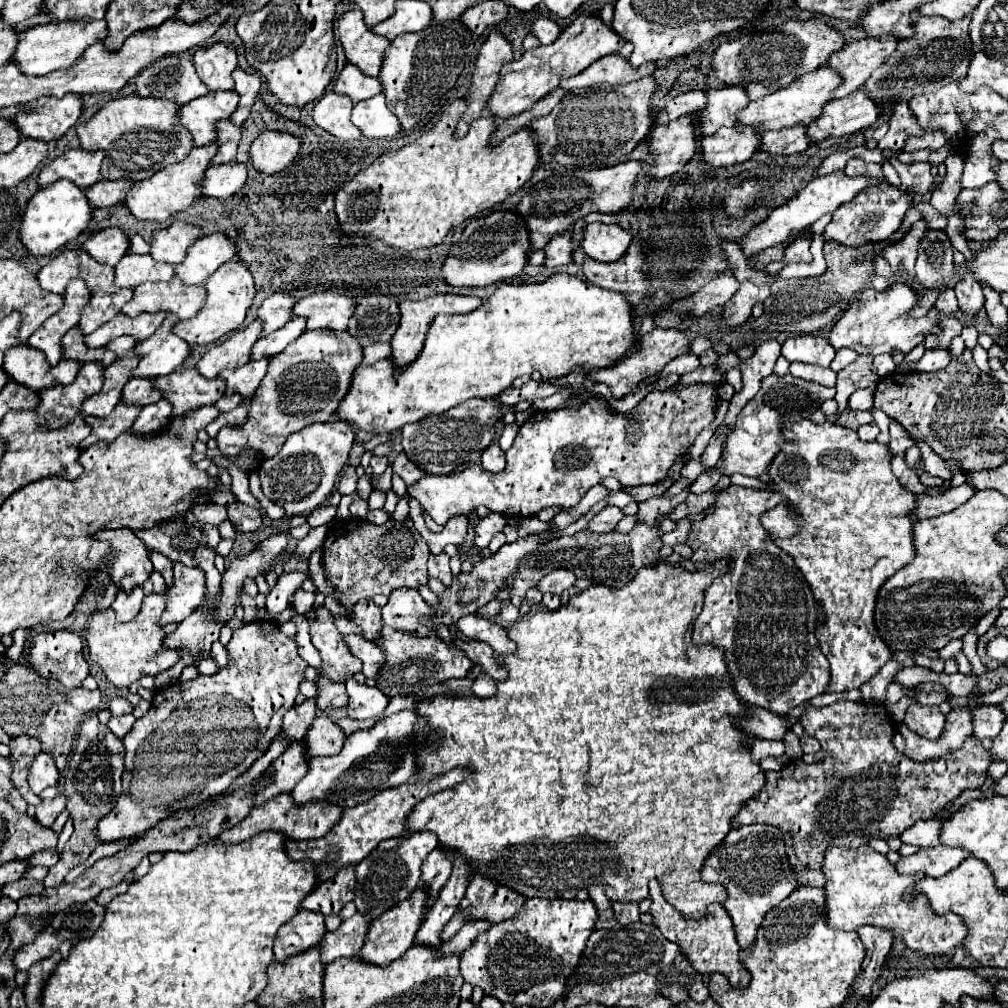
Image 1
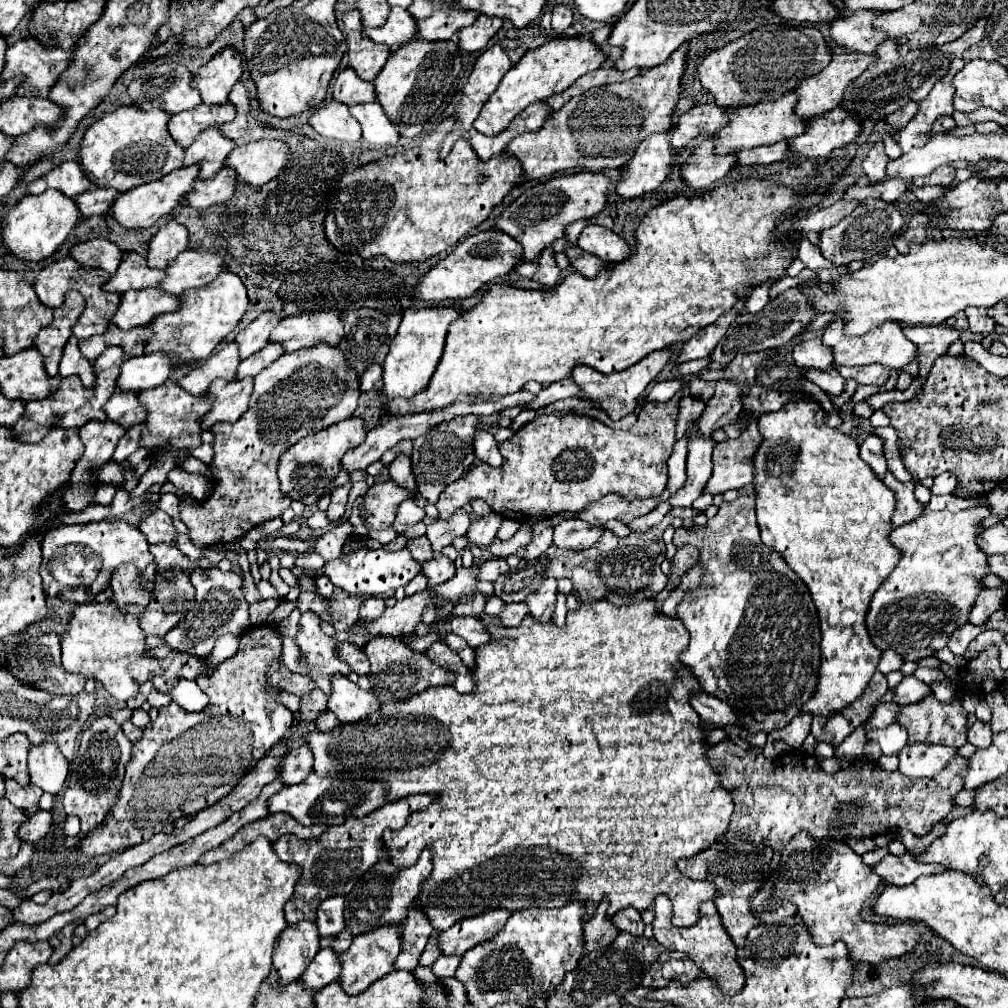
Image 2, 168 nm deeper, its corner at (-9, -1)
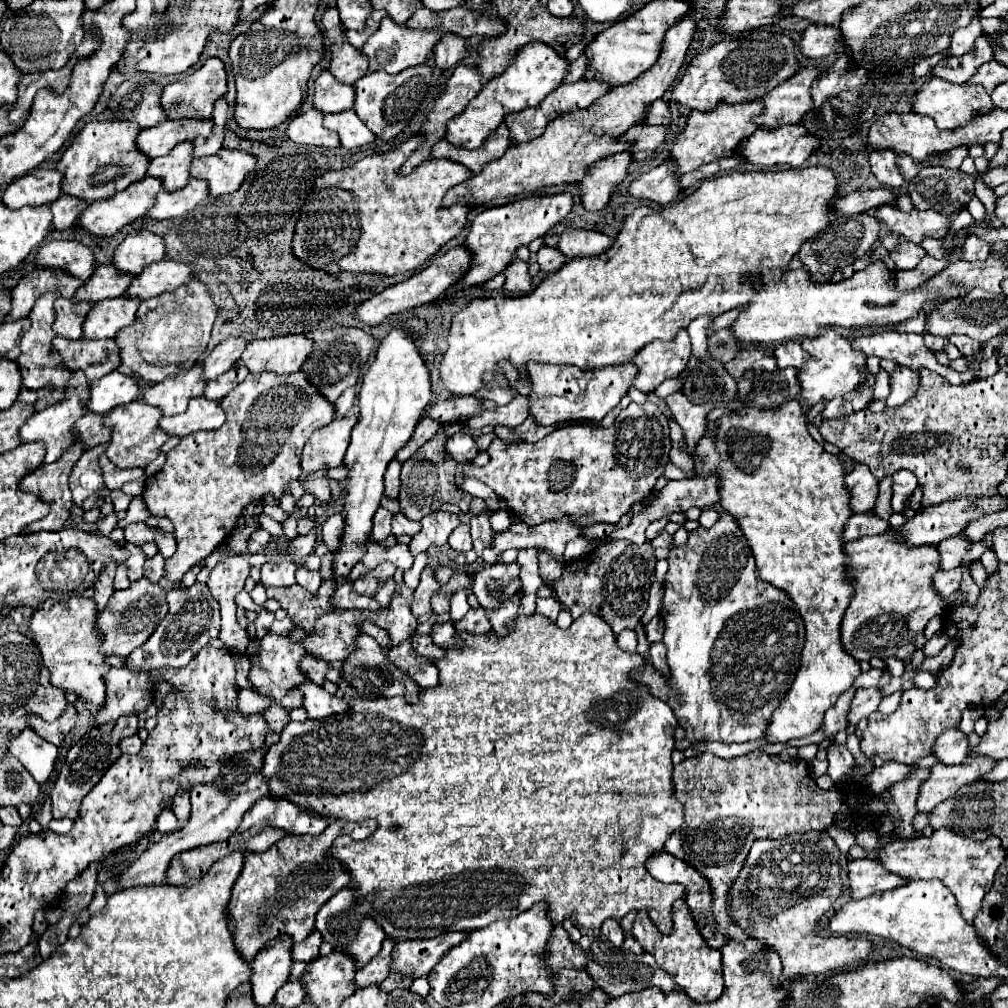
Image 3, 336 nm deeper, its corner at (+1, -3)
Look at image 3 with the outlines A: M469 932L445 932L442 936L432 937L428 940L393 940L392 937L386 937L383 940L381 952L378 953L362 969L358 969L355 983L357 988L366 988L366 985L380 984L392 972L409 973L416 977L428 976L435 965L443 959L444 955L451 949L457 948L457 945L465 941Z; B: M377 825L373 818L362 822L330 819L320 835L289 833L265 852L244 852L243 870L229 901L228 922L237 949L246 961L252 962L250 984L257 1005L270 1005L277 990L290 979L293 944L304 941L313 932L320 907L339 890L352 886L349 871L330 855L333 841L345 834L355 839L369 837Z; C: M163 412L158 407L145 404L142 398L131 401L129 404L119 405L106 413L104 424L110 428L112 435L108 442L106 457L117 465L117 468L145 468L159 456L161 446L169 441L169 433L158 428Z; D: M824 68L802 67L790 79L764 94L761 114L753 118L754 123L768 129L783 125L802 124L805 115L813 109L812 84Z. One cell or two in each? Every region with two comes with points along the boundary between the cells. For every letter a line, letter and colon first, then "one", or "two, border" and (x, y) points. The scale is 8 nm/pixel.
A: two, border (398, 942), (391, 953), (392, 971)
B: two, border (294, 942), (288, 935), (281, 934), (261, 948), (254, 955), (252, 961)
C: one
D: one

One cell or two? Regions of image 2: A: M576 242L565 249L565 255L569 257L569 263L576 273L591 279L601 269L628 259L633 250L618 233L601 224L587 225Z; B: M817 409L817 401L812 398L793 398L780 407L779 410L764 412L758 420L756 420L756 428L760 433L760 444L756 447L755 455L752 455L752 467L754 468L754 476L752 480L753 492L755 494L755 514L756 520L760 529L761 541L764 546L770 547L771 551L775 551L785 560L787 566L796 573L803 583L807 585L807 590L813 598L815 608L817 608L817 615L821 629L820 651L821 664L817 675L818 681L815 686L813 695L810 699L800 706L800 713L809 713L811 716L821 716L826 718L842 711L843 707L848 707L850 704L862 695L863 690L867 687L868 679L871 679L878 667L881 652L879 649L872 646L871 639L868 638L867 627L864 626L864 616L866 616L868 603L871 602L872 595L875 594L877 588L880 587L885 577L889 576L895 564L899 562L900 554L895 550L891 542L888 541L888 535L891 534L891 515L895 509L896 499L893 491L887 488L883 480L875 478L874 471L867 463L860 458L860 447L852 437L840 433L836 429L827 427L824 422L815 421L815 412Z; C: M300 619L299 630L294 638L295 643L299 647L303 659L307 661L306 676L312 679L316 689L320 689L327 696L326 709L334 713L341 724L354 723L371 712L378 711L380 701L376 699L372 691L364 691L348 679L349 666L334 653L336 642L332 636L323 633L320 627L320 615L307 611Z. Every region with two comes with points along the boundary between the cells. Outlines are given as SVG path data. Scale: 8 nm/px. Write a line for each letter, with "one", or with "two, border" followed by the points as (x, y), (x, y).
A: two, border (576, 244), (587, 253), (594, 254), (611, 264)
B: one
C: two, border (346, 676), (334, 673), (330, 677), (330, 688), (327, 696)

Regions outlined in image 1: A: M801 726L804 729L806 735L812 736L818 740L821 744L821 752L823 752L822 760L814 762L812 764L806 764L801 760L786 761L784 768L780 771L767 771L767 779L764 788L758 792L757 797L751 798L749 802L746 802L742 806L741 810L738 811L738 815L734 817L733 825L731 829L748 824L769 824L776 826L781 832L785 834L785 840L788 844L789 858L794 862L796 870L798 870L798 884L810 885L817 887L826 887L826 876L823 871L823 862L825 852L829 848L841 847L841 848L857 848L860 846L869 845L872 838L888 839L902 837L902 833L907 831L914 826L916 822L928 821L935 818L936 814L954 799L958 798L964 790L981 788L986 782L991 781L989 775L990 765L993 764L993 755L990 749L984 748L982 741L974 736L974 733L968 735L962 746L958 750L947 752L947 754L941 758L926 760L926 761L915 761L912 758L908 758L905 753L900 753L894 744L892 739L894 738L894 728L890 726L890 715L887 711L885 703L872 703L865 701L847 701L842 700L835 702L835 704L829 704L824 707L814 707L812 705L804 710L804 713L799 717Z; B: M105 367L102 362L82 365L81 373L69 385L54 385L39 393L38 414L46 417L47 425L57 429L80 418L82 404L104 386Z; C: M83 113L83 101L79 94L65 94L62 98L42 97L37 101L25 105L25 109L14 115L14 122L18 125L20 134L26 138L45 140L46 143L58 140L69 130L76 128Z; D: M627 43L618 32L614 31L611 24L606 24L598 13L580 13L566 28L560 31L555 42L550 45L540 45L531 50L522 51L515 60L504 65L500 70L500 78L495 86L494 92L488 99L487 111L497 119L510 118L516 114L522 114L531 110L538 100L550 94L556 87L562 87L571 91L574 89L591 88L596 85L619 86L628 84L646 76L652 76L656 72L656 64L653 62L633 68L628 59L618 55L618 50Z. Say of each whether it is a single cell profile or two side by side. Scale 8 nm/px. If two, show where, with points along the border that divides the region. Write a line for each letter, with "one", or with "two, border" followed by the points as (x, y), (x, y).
A: one
B: one
C: one
D: two, border (616, 53), (599, 57), (576, 75), (564, 78), (558, 84), (559, 86)

